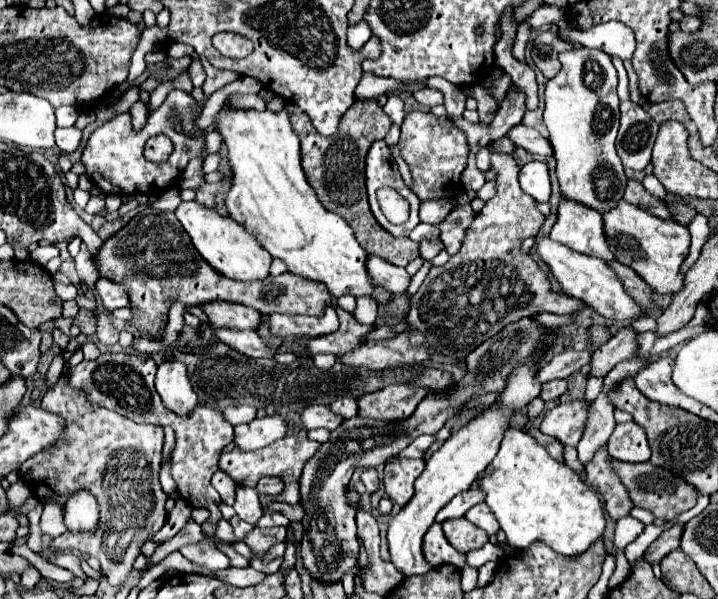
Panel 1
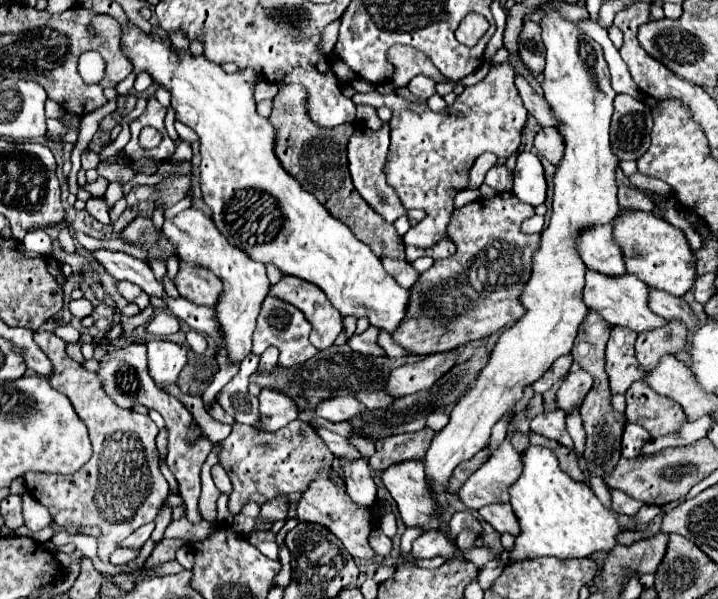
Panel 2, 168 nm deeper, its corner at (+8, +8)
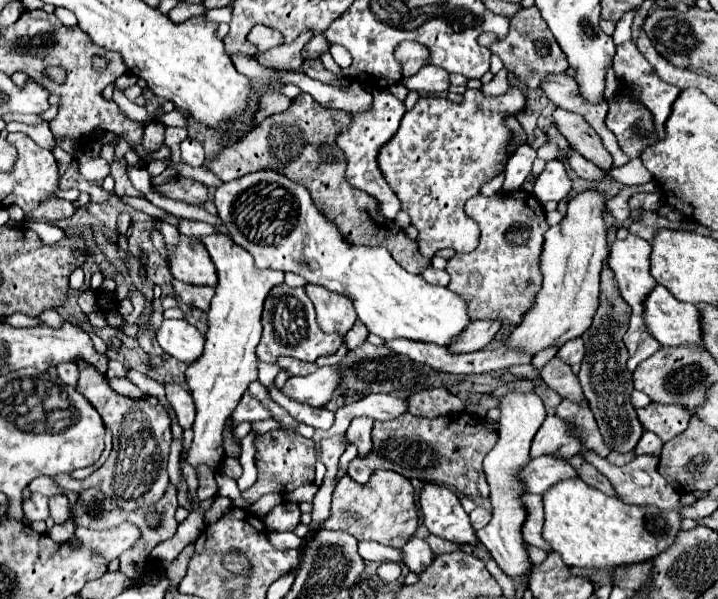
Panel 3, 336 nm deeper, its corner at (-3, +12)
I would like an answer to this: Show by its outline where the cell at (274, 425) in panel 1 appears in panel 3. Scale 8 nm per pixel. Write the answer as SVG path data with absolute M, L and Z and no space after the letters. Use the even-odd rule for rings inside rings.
M323 366L309 376L291 376L281 388L281 392L285 396L291 396L291 400L299 400L301 404L323 406L337 388L339 378L339 366Z

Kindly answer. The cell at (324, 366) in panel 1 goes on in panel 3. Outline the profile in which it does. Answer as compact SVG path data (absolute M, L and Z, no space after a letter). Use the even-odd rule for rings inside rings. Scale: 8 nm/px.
M305 284L305 290L315 304L319 328L327 334L345 336L357 320L355 308L351 308L351 300L345 296L335 296L335 292L327 292L327 288L313 284Z

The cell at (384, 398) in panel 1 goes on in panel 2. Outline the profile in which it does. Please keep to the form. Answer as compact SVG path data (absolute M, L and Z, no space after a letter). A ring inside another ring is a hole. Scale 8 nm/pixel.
M436 352L424 356L414 364L400 366L392 370L386 392L390 392L394 398L402 398L420 390L428 390L442 374L446 374L456 364L456 358L458 354L454 352Z

